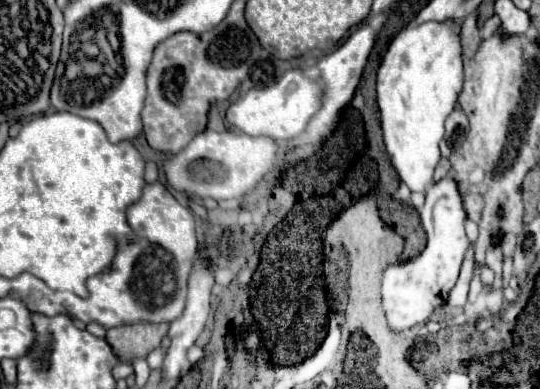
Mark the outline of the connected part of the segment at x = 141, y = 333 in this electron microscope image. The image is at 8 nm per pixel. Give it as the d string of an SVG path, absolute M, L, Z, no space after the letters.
M142 323L136 327L114 327L108 329L106 333L106 341L112 347L112 353L132 365L134 359L146 359L148 351L154 351L162 337L168 331L168 323L160 323L160 325L150 325L150 323Z

